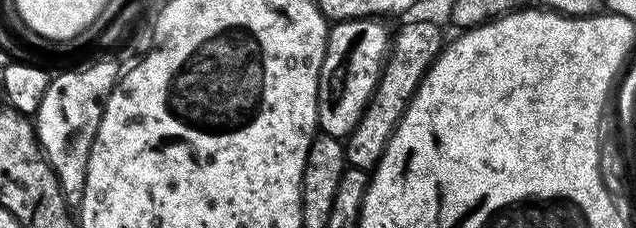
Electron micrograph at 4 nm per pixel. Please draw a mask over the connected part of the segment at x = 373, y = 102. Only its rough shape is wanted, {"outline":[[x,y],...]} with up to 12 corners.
{"outline":[[434,21],[396,29],[349,168],[372,171],[443,48]]}

